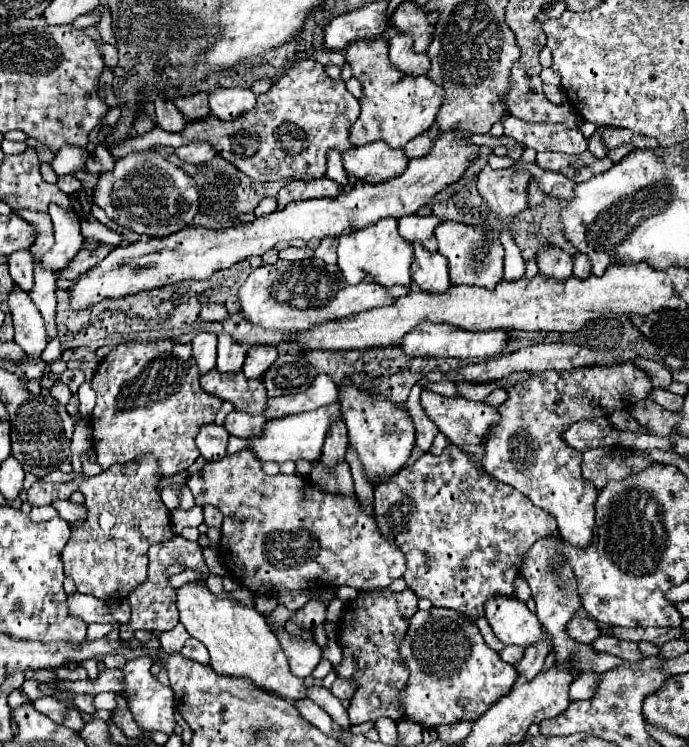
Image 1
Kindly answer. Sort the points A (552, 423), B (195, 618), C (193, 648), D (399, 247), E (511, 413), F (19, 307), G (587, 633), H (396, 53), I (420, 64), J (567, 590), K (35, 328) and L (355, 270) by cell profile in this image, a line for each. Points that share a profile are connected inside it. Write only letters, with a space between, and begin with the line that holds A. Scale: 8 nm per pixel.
A E
B
C
D L
F K
G
H I
J

